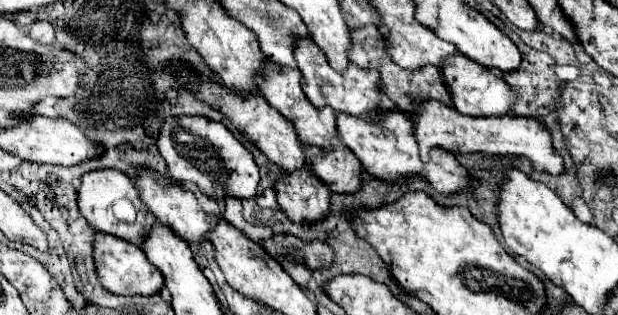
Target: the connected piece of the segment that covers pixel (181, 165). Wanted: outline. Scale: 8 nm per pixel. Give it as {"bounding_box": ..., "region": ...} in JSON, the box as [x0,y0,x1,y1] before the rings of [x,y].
{"bounding_box":[158,117,258,199],"region":[[[168,117],[160,127],[158,151],[168,163],[168,177],[176,183],[194,185],[214,199],[254,197],[258,193],[258,165],[252,153],[222,125],[206,117]]]}

